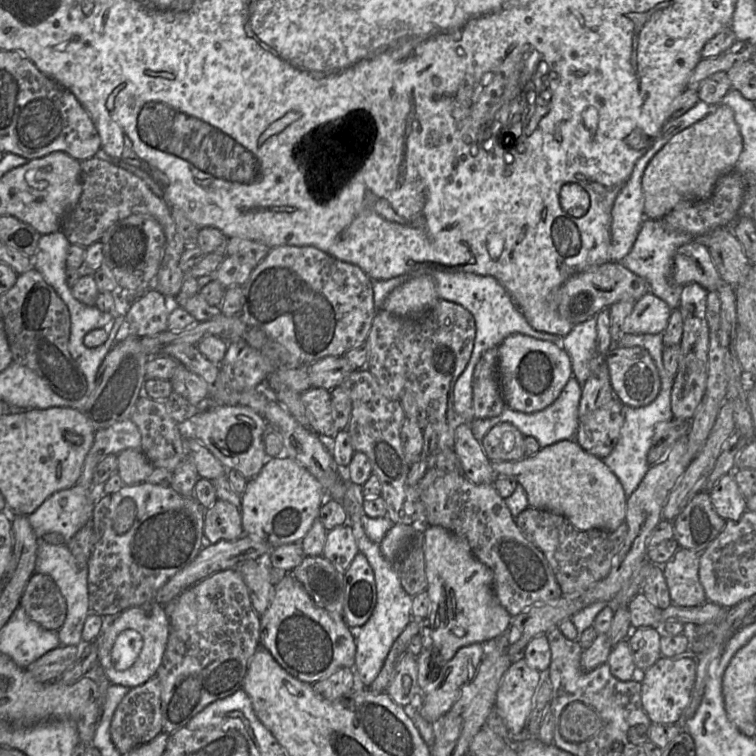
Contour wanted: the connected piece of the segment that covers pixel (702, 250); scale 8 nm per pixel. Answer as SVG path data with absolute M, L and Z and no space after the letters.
M695 241L677 249L673 259L672 280L681 286L695 282L707 291L717 291L723 281L708 248Z

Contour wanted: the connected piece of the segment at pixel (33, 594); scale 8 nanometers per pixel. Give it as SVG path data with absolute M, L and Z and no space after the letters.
M34 573L30 578L20 605L26 614L42 627L59 631L67 615L67 603L53 579Z

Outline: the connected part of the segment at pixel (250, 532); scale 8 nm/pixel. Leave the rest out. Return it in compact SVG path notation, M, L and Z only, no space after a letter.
M286 455L270 458L260 472L248 480L241 495L243 535L257 538L272 548L300 543L319 517L326 499L321 484L296 460Z

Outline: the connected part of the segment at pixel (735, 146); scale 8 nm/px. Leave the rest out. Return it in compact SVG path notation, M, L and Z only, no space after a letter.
M718 104L704 119L673 136L646 168L642 178L645 218L661 219L681 201L709 198L717 180L734 169L742 150L733 110Z

